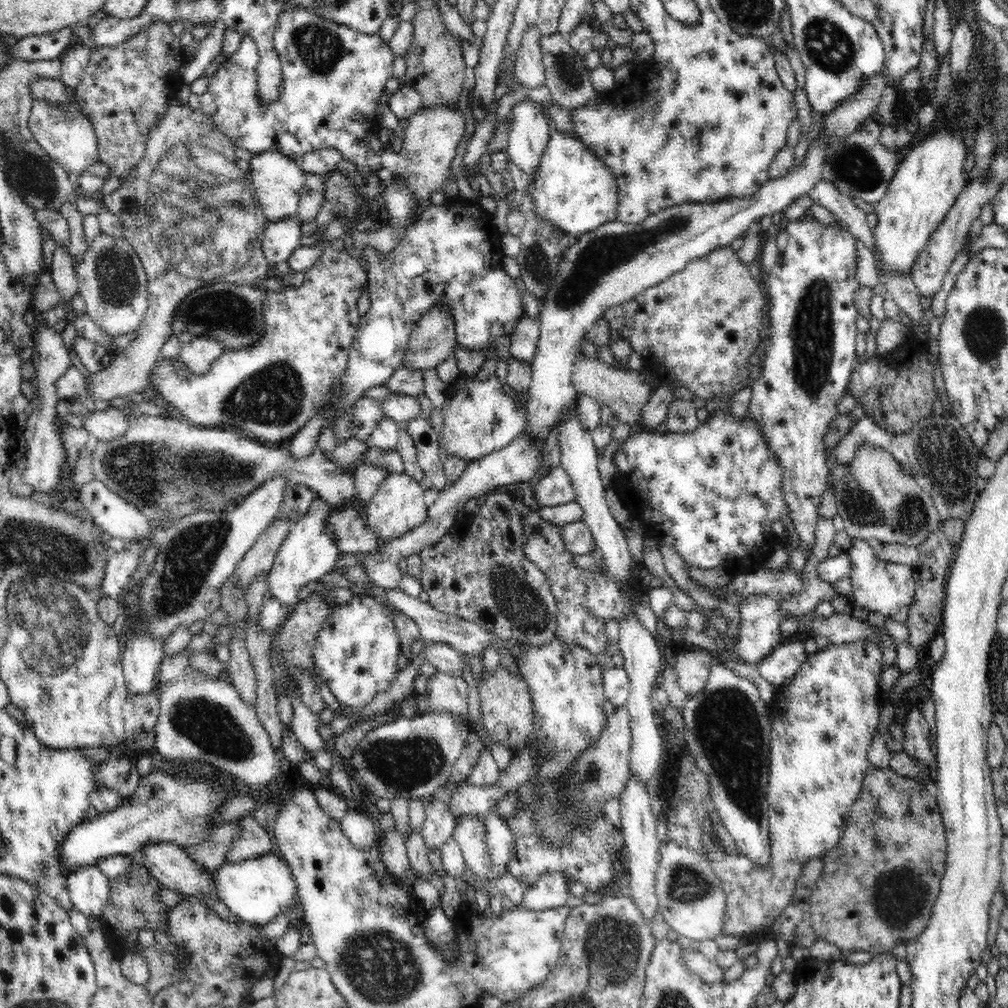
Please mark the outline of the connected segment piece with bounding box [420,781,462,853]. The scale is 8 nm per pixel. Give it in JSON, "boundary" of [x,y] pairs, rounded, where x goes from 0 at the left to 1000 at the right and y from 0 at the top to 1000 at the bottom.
{"boundary":[[[442,775],[423,793],[423,813],[417,826],[421,837],[426,841],[435,841],[437,846],[440,835],[444,833],[445,829],[449,829],[450,811],[448,811],[444,796],[456,777],[458,776]]]}

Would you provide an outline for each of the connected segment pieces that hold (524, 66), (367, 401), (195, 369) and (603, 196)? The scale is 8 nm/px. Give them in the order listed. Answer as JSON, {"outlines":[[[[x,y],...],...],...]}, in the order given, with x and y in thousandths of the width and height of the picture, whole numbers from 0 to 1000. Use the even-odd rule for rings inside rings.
{"outlines":[[[[526,22],[511,59],[511,77],[519,86],[528,88],[541,84],[541,65],[536,51],[536,38],[532,22]]],[[[359,394],[353,397],[351,405],[350,423],[352,424],[352,429],[349,435],[366,438],[371,425],[383,415],[378,399],[377,397]]],[[[208,333],[192,334],[187,341],[182,341],[177,356],[183,360],[190,370],[199,372],[222,349],[220,339]]],[[[547,132],[532,177],[526,183],[525,189],[532,201],[534,213],[540,219],[548,219],[560,231],[565,232],[567,237],[612,216],[611,176],[601,166],[601,162],[589,150],[585,150],[583,144],[567,132]]]]}

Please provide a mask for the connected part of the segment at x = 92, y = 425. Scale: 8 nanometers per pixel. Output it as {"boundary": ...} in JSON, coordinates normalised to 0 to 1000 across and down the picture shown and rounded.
{"boundary":[[[107,403],[102,409],[97,406],[88,410],[82,417],[92,438],[106,438],[124,431],[128,425],[128,413],[125,407]]]}

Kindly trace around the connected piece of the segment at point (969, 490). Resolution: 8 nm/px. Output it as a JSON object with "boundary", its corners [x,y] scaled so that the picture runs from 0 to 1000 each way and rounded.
{"boundary":[[[932,409],[913,417],[903,430],[885,432],[871,424],[867,417],[857,413],[837,431],[837,435],[825,444],[825,456],[833,461],[841,461],[847,455],[852,443],[863,441],[883,448],[893,462],[899,462],[901,469],[919,488],[931,503],[932,514],[959,516],[965,506],[971,488],[967,484],[969,459],[974,450],[965,440],[960,429],[944,409]]]}

